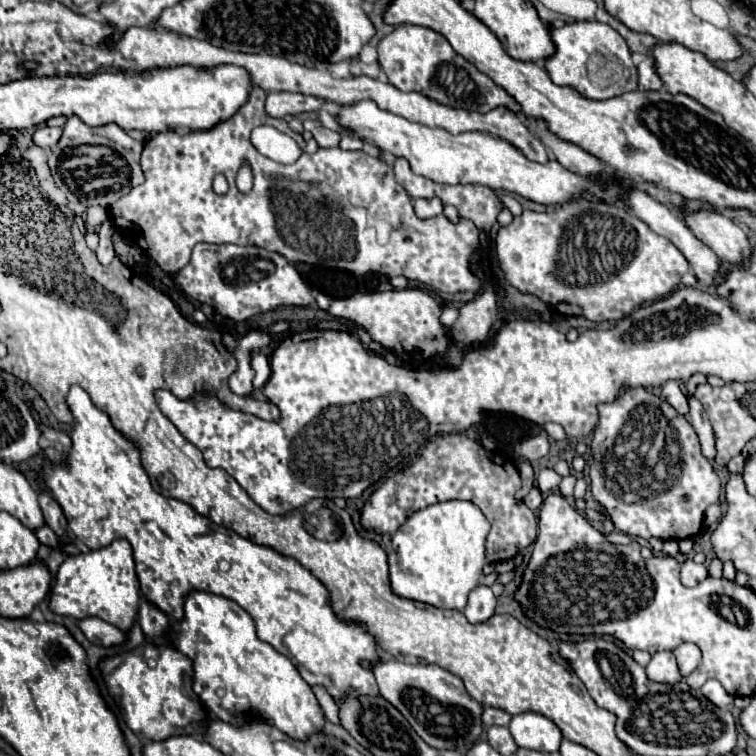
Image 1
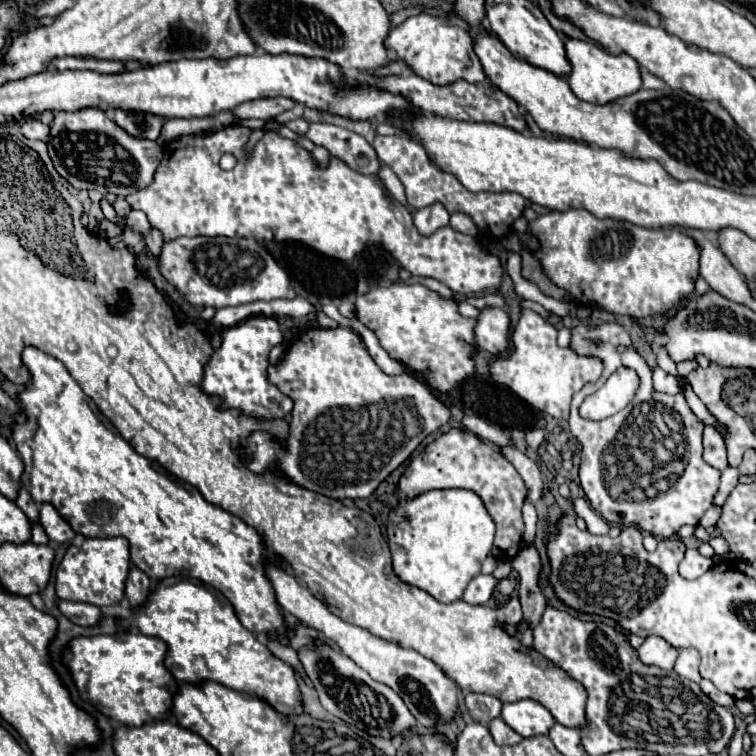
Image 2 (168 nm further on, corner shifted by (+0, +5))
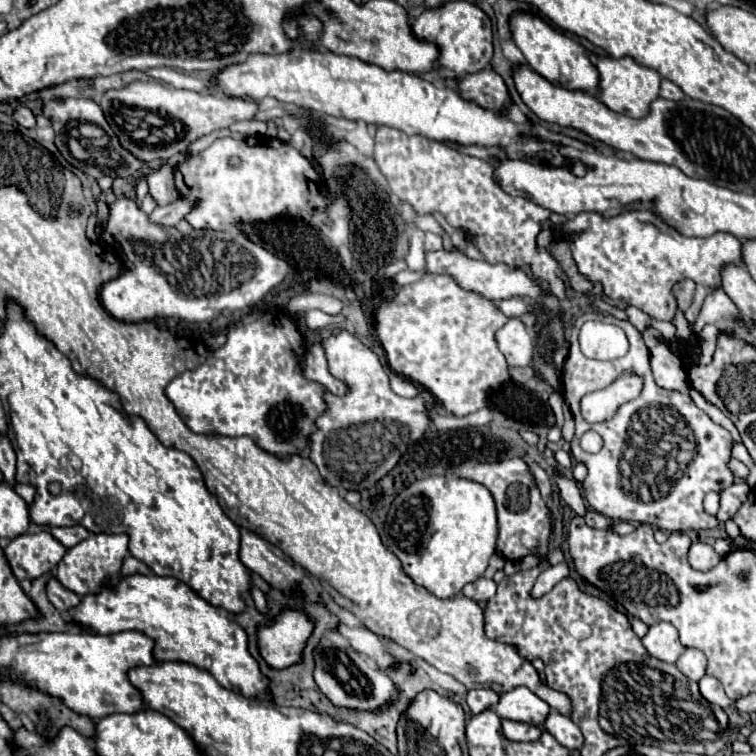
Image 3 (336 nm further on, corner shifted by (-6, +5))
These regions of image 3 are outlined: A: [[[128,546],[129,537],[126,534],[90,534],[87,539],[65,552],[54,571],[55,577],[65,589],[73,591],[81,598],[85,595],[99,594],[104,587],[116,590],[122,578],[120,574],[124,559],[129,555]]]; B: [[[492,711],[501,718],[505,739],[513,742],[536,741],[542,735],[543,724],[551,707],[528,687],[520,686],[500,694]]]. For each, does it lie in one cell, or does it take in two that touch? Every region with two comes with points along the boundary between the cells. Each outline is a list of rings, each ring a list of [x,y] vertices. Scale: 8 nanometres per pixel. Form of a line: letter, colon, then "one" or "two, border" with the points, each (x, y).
A: one
B: two, border (501, 719), (508, 718), (526, 724), (534, 724), (542, 729)

